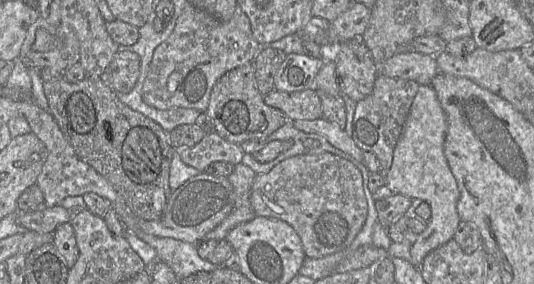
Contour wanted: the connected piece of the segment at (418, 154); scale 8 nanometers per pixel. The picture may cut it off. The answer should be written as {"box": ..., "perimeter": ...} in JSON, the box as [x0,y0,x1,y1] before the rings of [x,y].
{"box":[385,85,460,267],"perimeter":[[[420,85],[410,107],[393,152],[385,184],[394,194],[402,194],[413,201],[424,201],[431,208],[426,229],[415,236],[410,249],[410,263],[419,267],[431,251],[453,239],[460,217],[457,202],[460,191],[444,154],[447,118],[431,85]]]}

